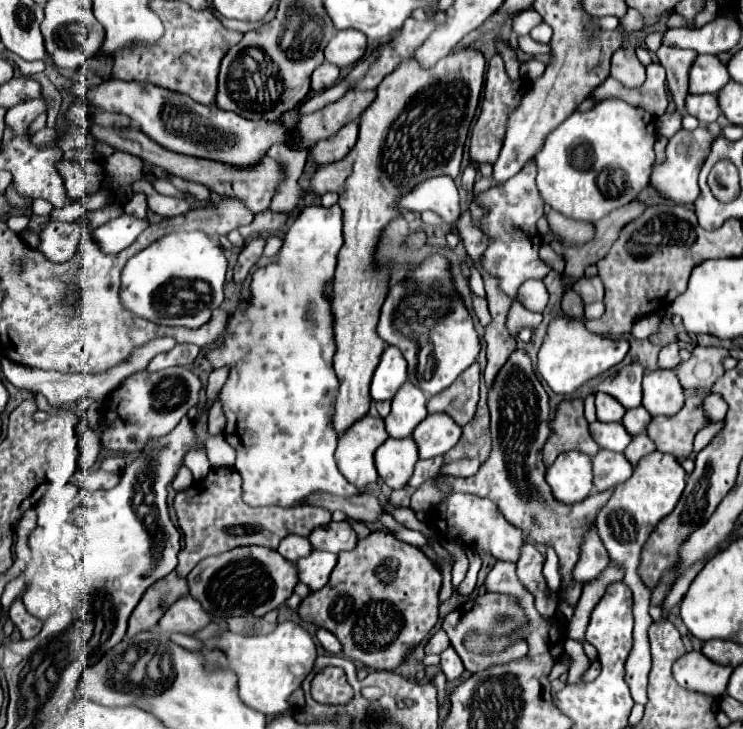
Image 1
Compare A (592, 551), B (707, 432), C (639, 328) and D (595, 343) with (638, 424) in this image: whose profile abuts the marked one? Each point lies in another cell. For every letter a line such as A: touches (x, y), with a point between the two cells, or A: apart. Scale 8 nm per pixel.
A: apart
B: apart
C: apart
D: apart

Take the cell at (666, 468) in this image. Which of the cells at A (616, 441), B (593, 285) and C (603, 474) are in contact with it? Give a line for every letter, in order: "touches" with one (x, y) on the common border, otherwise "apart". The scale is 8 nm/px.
A: apart
B: apart
C: touches (625, 481)

